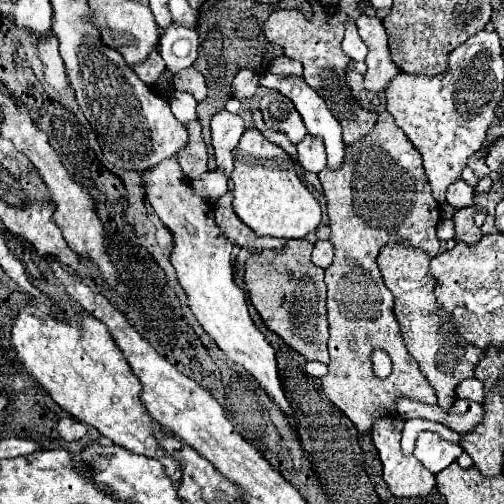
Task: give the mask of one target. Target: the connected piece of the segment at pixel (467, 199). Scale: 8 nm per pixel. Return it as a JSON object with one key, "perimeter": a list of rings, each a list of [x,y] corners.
{"perimeter":[[[458,180],[454,182],[448,192],[446,192],[446,200],[450,206],[454,206],[456,210],[462,210],[466,206],[472,206],[472,194],[474,194],[474,188],[468,186],[464,180]]]}

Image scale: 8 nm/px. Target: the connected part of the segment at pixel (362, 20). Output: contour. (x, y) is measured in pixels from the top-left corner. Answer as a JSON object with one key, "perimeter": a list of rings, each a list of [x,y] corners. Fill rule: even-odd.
{"perimeter":[[[360,14],[356,20],[360,38],[368,46],[368,56],[366,56],[366,74],[364,74],[364,86],[372,94],[380,94],[388,88],[392,82],[392,76],[400,74],[400,68],[392,62],[390,52],[388,52],[388,36],[382,26],[382,22],[376,16]]]}

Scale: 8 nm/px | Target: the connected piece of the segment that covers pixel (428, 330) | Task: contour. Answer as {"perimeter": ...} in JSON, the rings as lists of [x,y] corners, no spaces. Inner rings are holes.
{"perimeter":[[[398,244],[384,246],[378,256],[378,266],[384,284],[394,296],[394,316],[400,324],[404,346],[418,362],[420,372],[426,376],[430,386],[436,390],[438,406],[450,408],[456,402],[456,386],[462,380],[474,376],[476,364],[484,354],[478,348],[466,344],[464,338],[460,338],[460,334],[448,320],[448,316],[444,316],[444,312],[438,308],[436,298],[432,294],[436,280],[430,276],[428,264],[430,258],[422,250]]]}

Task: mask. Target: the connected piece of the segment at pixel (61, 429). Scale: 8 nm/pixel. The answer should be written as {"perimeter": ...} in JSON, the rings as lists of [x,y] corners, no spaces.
{"perimeter":[[[62,418],[58,422],[58,434],[68,442],[80,440],[84,436],[84,424],[80,424],[80,422],[72,420],[72,418]]]}

